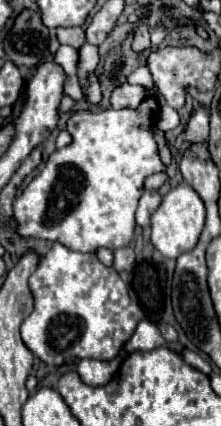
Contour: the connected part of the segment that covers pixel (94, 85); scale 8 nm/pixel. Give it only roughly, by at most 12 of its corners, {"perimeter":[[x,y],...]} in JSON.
{"perimeter":[[94,75],[90,79],[86,95],[92,109],[102,101],[102,91]]}

